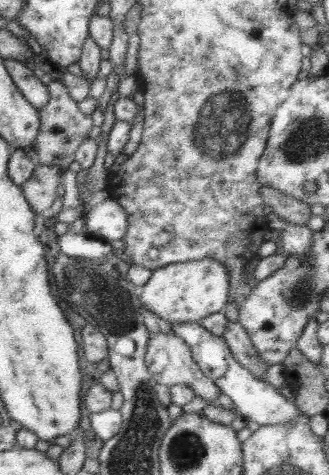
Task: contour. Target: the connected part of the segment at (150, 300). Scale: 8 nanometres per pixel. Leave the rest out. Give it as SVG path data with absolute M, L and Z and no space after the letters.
M209 257L197 261L167 264L152 272L151 278L140 288L142 305L170 324L197 322L215 312L224 312L228 305L229 269Z

